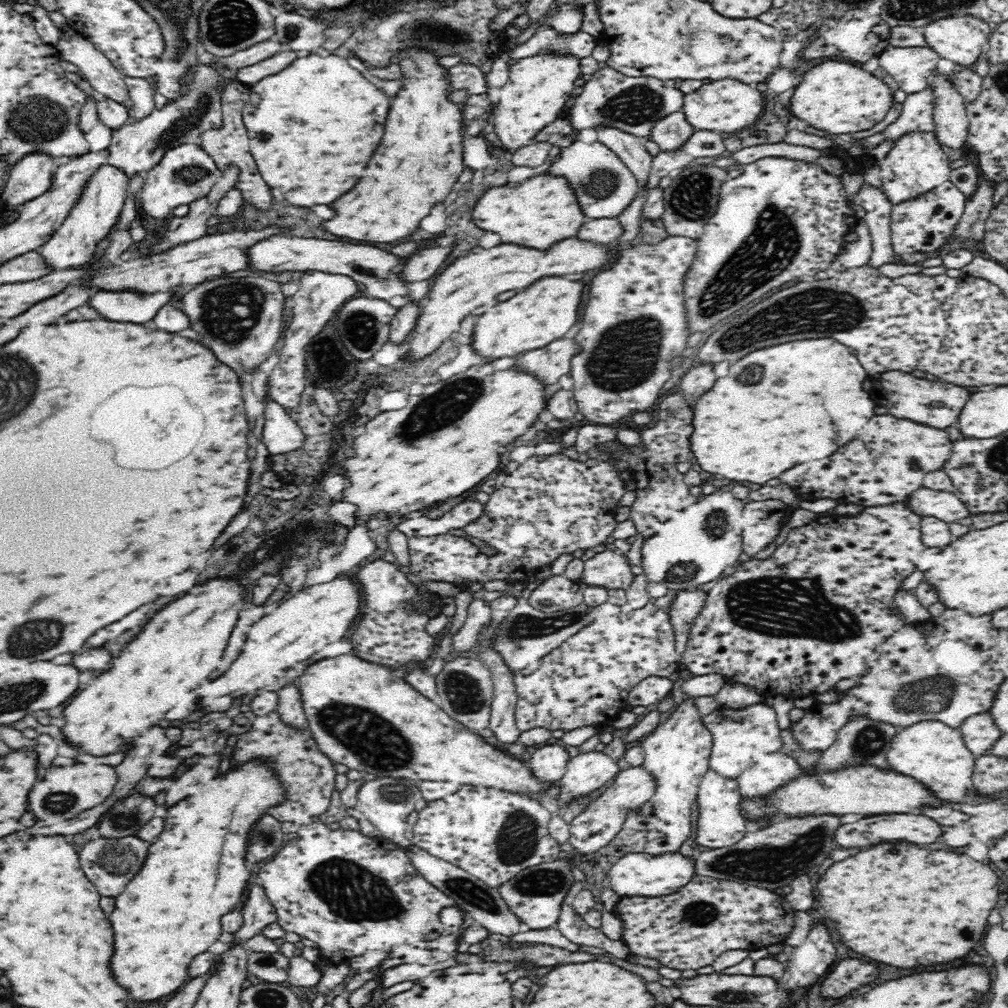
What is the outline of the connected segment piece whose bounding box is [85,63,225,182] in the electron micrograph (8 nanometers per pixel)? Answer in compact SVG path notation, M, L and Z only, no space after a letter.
M200 63L196 64L193 71L192 84L181 98L168 102L161 110L152 109L146 118L130 121L116 130L99 121L85 134L89 151L98 153L110 148L109 164L126 173L129 182L133 176L144 175L152 170L166 156L166 152L174 150L174 147L192 144L202 134L223 133L225 129L219 89L224 76L213 67Z

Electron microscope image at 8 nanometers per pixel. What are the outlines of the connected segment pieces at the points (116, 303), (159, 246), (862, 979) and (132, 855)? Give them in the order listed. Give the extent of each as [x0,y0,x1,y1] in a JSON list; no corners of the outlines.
[[89,289,174,322],[150,167,238,254],[820,958,880,999],[80,835,150,896]]

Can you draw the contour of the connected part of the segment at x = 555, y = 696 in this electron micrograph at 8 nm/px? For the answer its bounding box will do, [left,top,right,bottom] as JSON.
[515,602,679,732]

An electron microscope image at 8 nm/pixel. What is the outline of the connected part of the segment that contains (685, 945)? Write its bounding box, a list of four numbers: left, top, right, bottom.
[612,875,796,970]

